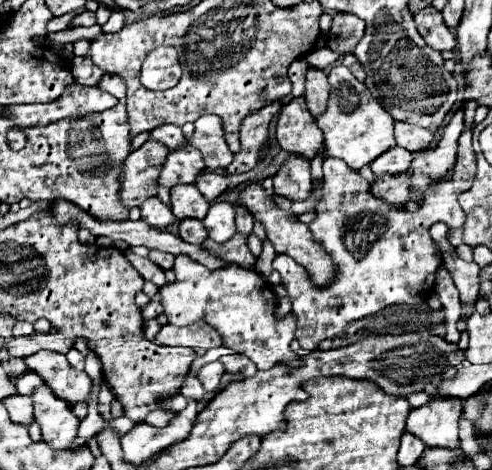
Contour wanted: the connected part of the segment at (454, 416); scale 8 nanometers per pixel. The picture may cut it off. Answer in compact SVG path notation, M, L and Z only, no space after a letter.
M431 399L427 405L413 409L407 417L407 431L427 447L459 447L457 421L461 417L459 399Z

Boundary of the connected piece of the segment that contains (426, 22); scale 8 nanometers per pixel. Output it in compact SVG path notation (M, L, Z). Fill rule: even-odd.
M425 7L415 15L417 31L423 35L425 43L435 51L453 51L455 49L455 35L443 23L441 13L435 7Z

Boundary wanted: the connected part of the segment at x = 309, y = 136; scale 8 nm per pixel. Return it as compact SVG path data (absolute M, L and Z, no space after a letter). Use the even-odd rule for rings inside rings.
M303 97L281 107L277 139L285 151L301 155L309 161L317 155L323 155L323 131L315 127L315 119L307 111Z

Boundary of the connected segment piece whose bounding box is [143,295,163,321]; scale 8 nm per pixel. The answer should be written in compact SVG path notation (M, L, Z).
M155 295L155 297L151 299L151 303L143 309L143 317L145 317L145 321L147 321L147 319L153 319L153 317L157 317L157 315L161 315L161 313L163 313L161 301L159 301L159 295Z

